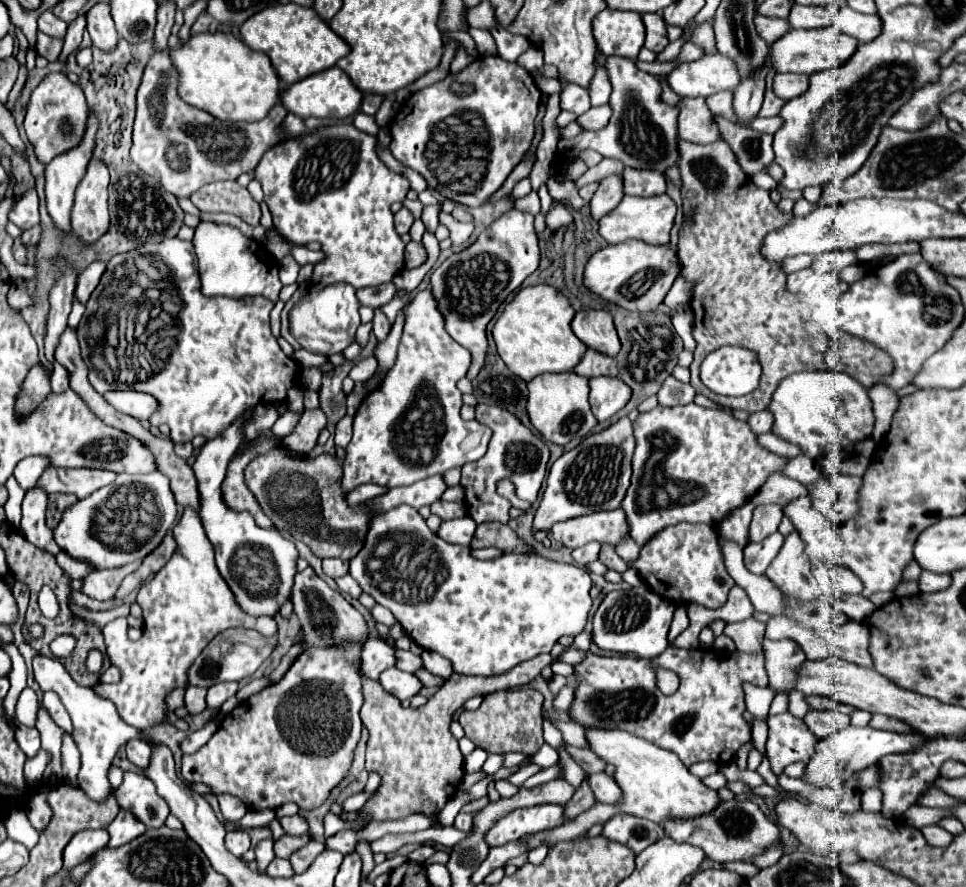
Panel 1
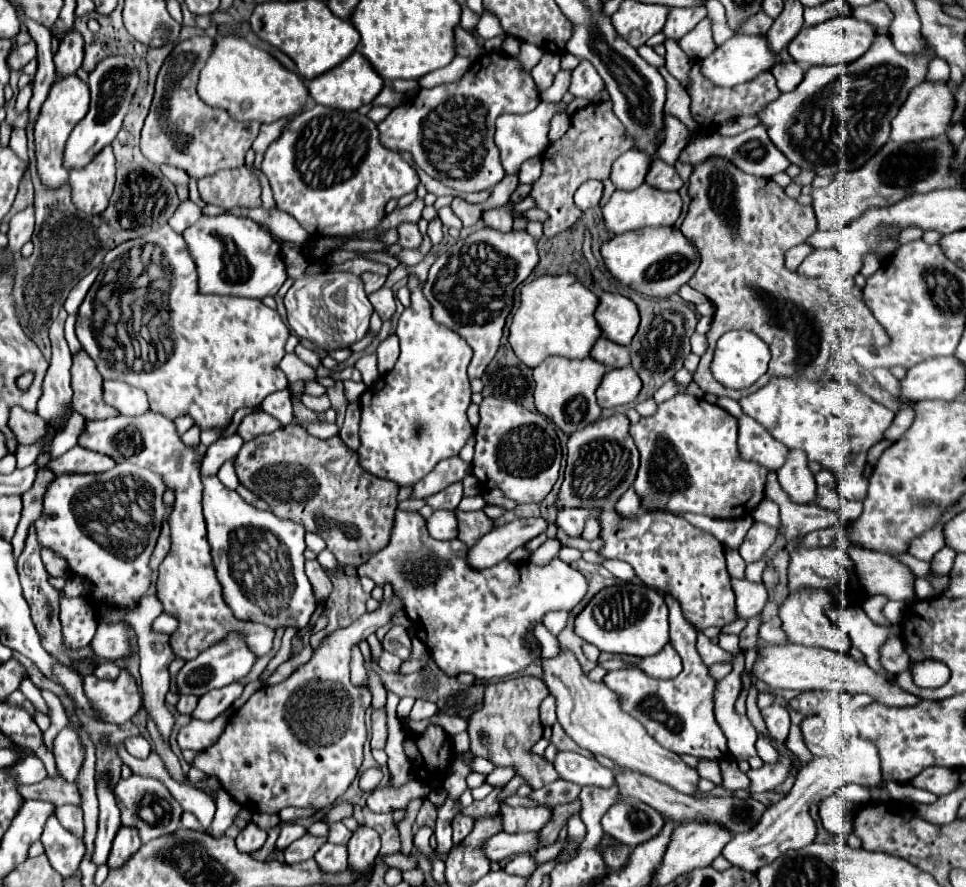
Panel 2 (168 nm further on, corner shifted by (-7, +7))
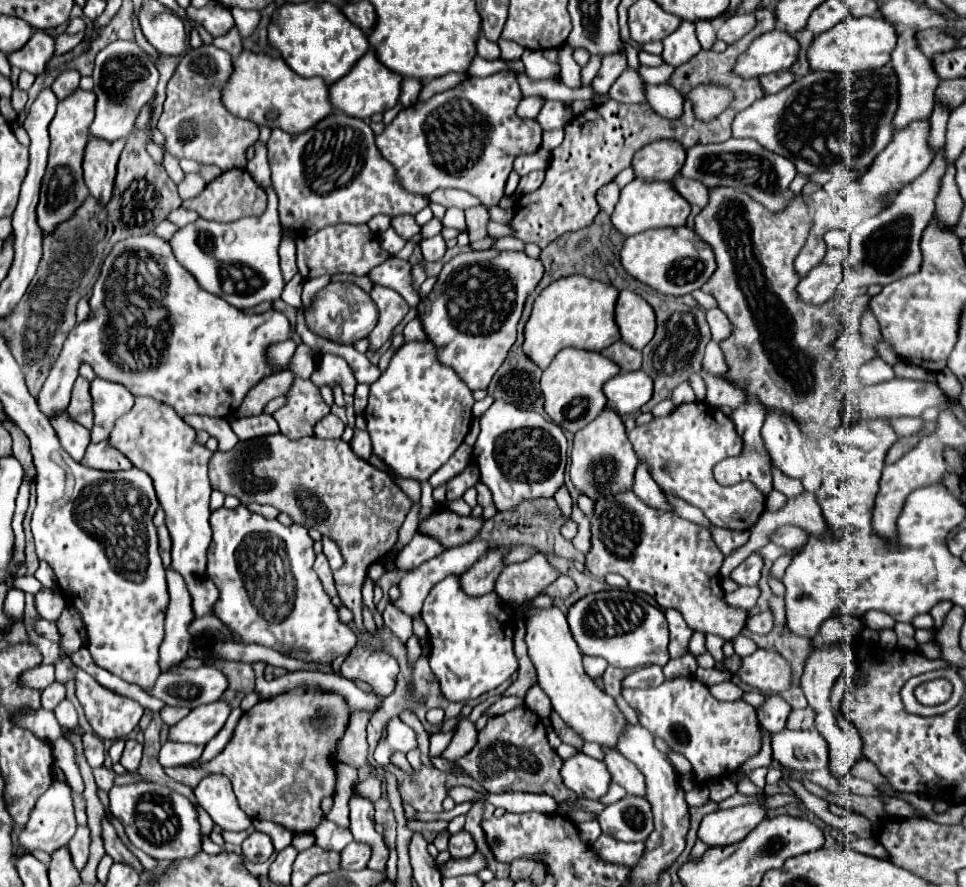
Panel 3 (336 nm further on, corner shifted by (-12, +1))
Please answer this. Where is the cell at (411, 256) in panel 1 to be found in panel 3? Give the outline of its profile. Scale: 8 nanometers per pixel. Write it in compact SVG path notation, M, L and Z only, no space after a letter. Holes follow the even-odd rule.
M410 214L394 216L394 218L390 220L390 226L392 226L404 240L408 240L408 238L412 238L414 234L420 232L420 226L414 222L414 216L410 216Z

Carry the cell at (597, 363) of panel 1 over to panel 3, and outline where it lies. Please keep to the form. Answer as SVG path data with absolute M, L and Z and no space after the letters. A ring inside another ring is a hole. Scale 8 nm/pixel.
M614 342L602 354L606 354L610 360L614 360L622 368L622 372L632 372L642 366L642 352L628 346L626 342Z

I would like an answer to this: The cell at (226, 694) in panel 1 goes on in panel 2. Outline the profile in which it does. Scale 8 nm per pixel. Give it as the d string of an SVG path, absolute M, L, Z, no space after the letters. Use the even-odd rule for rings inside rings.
M233 682L219 690L209 690L205 696L199 698L199 704L191 716L199 720L213 720L217 714L225 712L241 696L241 692L243 686L239 682Z

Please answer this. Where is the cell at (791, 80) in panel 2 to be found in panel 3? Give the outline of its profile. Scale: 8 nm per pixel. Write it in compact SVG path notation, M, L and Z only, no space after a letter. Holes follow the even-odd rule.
M790 70L786 72L778 72L778 74L766 74L766 76L760 76L760 86L764 90L764 94L776 94L780 92L782 88L786 88L788 84L794 82L794 74Z

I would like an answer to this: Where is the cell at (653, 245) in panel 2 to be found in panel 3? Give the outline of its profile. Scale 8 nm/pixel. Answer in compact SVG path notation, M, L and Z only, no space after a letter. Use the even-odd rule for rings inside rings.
M654 228L626 238L620 252L622 266L640 282L668 296L684 296L706 284L716 270L716 260L710 244L706 244L692 228Z

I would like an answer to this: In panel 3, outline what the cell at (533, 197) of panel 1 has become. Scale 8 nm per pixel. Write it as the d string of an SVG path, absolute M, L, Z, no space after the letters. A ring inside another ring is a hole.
M503 236L492 244L492 248L496 248L496 250L524 250L524 242L516 240L516 237L513 236Z

